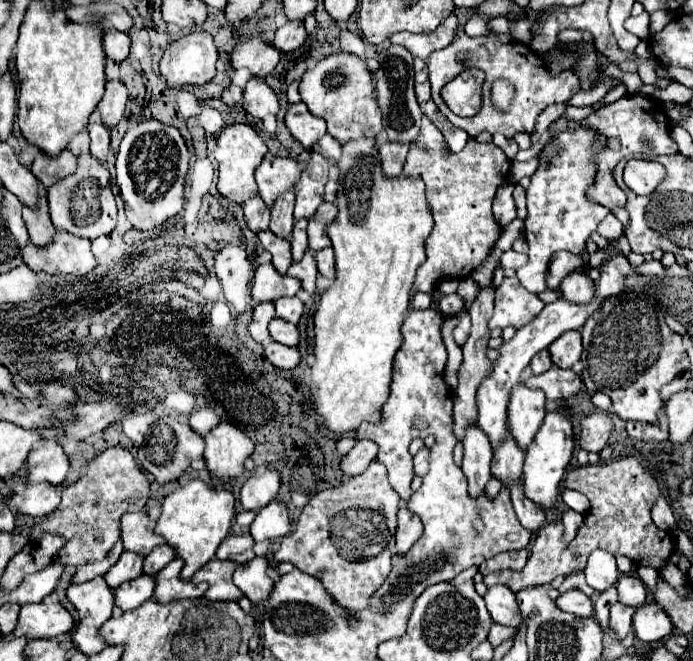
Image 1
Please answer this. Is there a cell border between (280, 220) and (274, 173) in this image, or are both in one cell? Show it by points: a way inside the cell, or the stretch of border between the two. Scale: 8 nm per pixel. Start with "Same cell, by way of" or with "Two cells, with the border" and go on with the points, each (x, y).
Two cells, with the border (270, 207), (274, 204), (274, 201), (281, 194), (283, 194), (283, 192), (286, 192), (287, 190), (294, 188)

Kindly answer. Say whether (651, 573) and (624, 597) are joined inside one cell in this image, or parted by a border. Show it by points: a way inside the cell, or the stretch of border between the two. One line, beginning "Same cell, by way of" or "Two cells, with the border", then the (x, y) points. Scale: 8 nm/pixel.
Two cells, with the border (634, 573), (634, 575), (637, 575), (643, 581), (643, 584), (648, 588), (648, 591), (650, 593)

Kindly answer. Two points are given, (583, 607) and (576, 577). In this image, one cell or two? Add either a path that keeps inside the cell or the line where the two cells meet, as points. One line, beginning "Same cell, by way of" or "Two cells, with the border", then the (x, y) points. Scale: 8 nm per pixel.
Two cells, with the border (561, 593), (565, 593), (571, 590), (582, 590), (584, 592)

